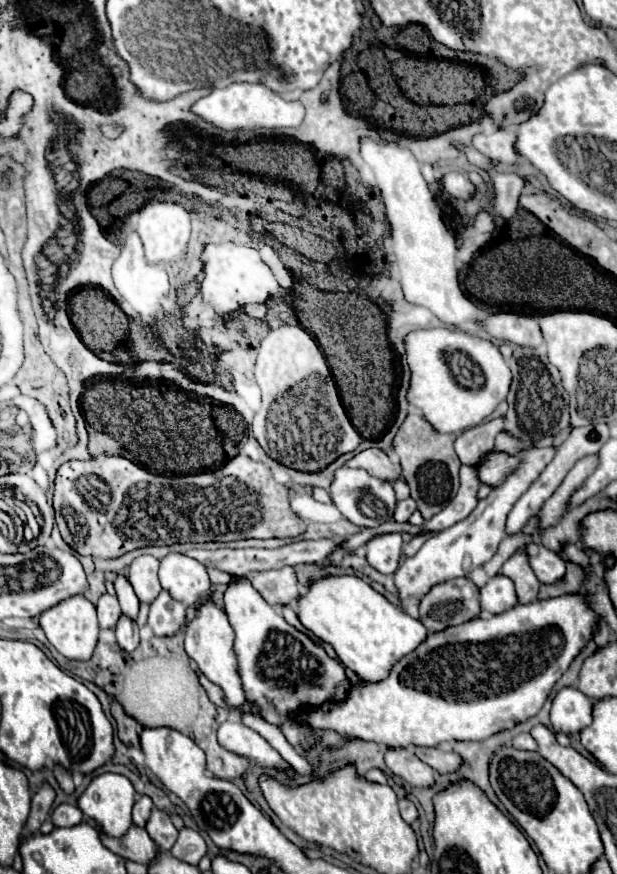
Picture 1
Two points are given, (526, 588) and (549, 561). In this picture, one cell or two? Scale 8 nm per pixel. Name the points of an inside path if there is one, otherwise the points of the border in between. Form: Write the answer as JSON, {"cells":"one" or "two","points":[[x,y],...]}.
{"cells":"two","points":[[527,544],[525,551],[527,558],[530,560],[530,567],[533,568],[534,575],[537,576],[539,582],[542,583],[542,585]]}

